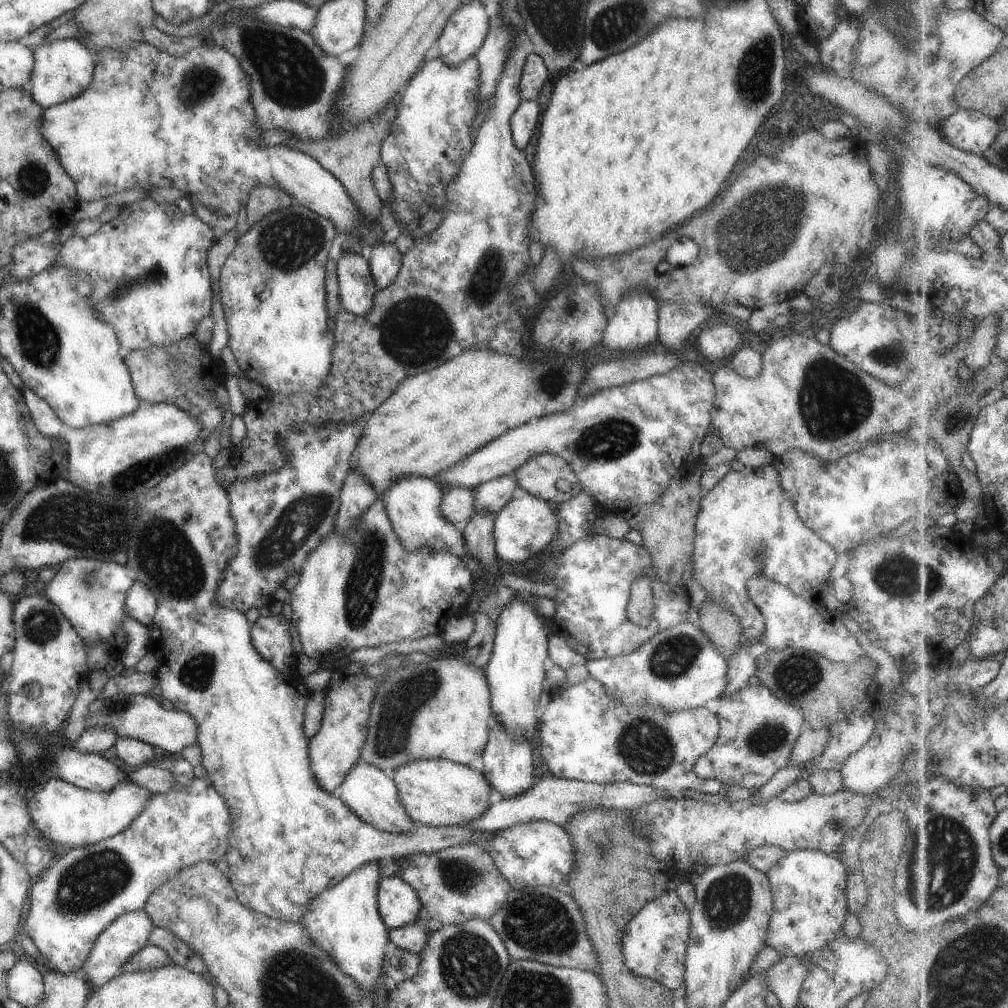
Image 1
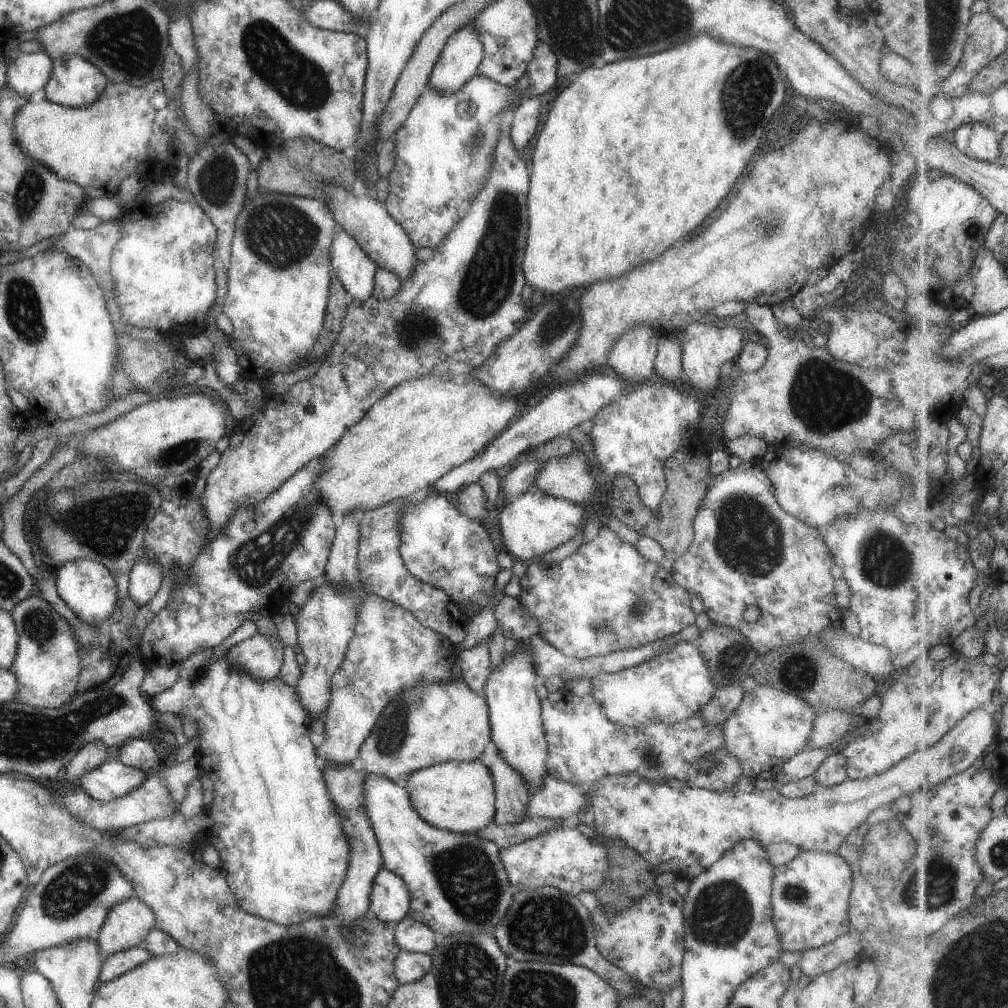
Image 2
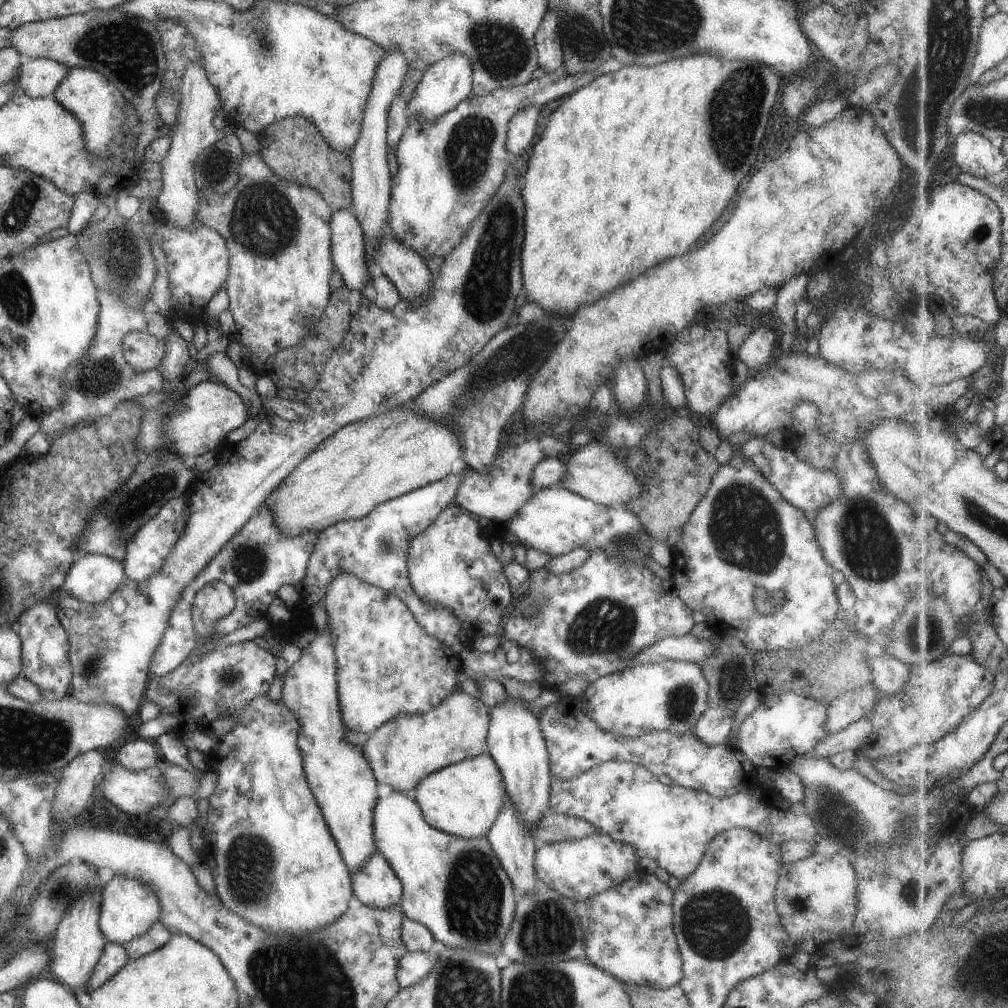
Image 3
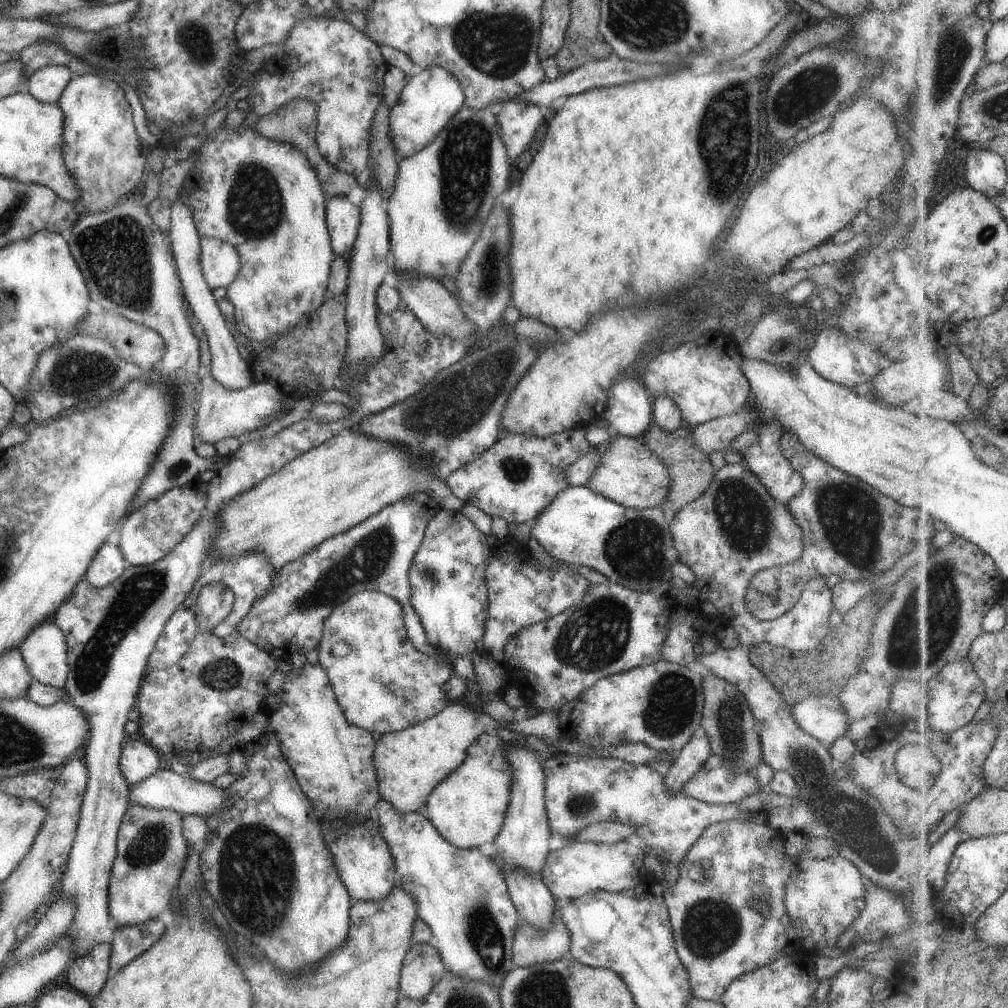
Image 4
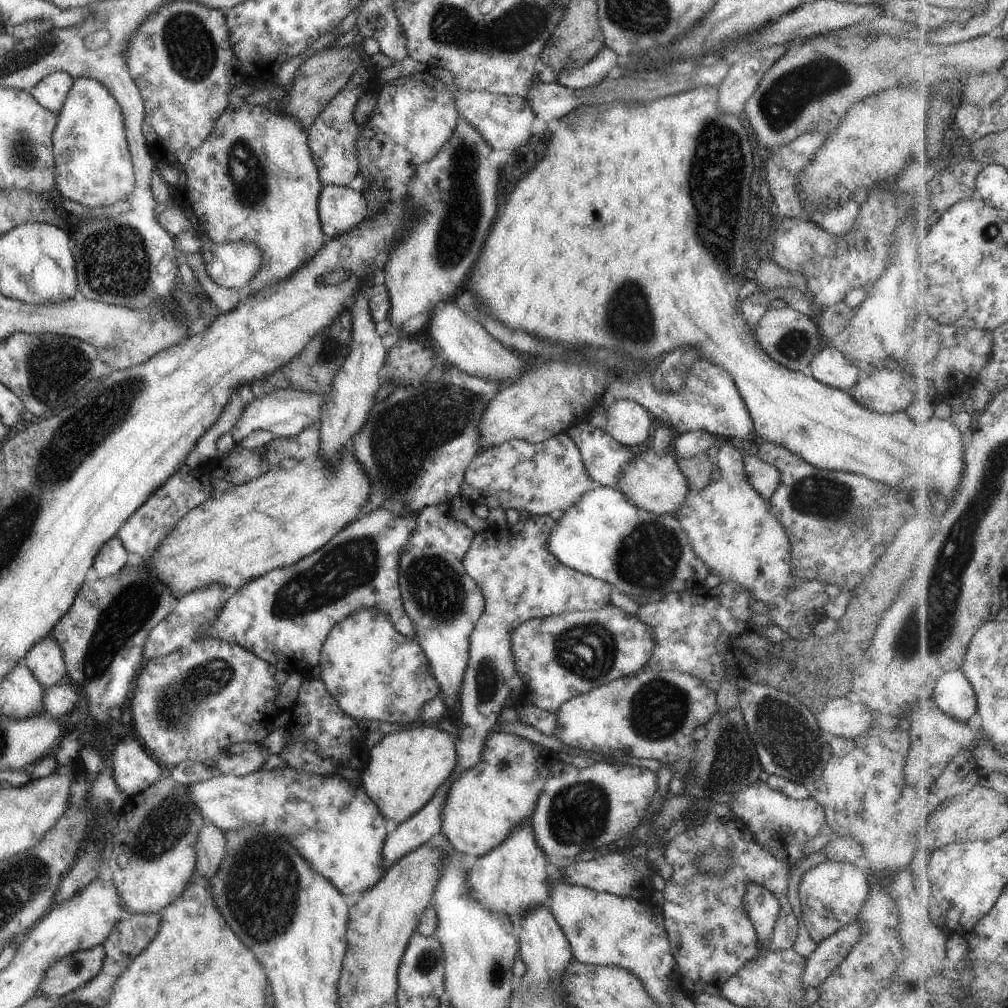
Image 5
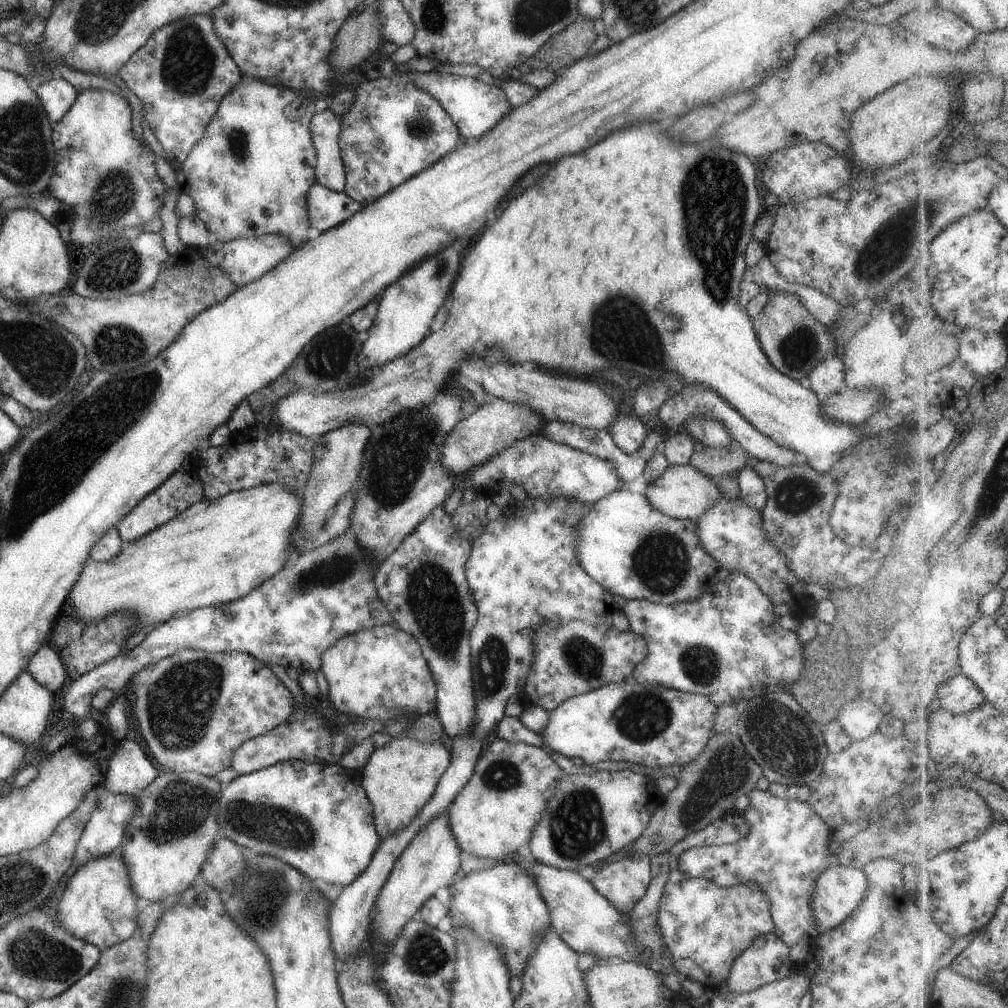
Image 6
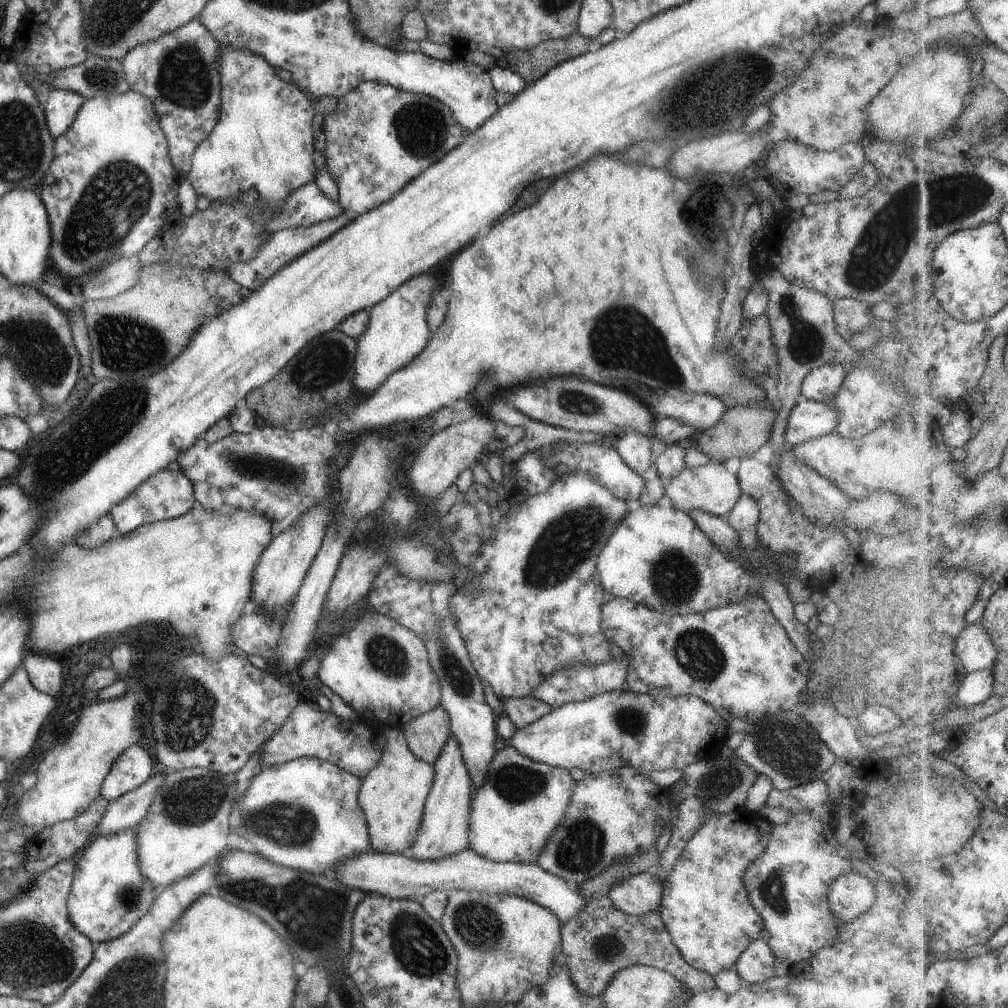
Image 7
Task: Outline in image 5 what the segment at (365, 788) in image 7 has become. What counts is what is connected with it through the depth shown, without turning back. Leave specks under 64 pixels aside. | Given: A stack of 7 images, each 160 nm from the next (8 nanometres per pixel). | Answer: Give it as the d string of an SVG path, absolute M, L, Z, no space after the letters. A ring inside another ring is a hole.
M416 723L408 727L396 728L372 746L368 750L365 766L356 775L356 778L371 802L375 803L383 818L385 820L389 818L389 820L399 824L425 806L425 803L433 796L438 786L448 779L455 763L454 737L437 729L436 726Z

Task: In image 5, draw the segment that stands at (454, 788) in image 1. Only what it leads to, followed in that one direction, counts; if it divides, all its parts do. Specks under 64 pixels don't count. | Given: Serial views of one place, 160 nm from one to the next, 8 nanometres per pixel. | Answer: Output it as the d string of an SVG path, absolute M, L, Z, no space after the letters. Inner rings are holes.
M494 729L483 741L480 759L449 786L440 812L440 834L451 850L479 858L519 823L529 820L545 779L559 766L555 753L514 734Z

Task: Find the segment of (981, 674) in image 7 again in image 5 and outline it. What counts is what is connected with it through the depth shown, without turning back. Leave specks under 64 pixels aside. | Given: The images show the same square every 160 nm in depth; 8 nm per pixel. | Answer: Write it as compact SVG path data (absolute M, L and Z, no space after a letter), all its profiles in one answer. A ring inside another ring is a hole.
M962 669L948 672L936 684L933 698L947 714L967 721L978 712L978 695Z

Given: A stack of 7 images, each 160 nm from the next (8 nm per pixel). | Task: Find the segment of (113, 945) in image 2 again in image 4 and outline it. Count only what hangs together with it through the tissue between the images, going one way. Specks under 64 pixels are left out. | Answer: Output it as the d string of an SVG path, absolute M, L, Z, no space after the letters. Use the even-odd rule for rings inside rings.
M127 807L116 832L115 854L107 883L107 910L115 926L143 924L169 906L184 869L188 844L182 833L182 816L165 809Z

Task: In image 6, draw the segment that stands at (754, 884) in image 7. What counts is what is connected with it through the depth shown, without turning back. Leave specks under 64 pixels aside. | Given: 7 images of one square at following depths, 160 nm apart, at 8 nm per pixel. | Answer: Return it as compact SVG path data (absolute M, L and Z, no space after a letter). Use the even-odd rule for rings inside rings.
M753 788L746 796L749 799L749 808L741 813L741 818L745 822L743 838L735 843L706 844L686 849L677 861L679 873L689 878L707 880L719 887L734 886L743 884L743 882L757 884L769 902L769 914L773 922L772 933L785 946L789 946L789 949L795 944L809 947L809 944L815 942L815 938L819 935L815 922L811 918L811 908L808 904L813 882L825 868L838 864L835 854L831 855L827 850L831 842L829 840L831 830L806 802L776 798L767 790L757 790L757 788Z

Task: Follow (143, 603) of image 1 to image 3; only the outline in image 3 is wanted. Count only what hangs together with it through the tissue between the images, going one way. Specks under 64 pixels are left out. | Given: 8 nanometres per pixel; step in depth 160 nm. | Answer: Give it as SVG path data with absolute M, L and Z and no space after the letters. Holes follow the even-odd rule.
M181 494L164 502L149 520L139 526L124 548L122 560L124 576L132 581L140 581L152 575L160 567L167 554L170 554L171 547L186 527L185 518L188 517L188 513L187 501Z

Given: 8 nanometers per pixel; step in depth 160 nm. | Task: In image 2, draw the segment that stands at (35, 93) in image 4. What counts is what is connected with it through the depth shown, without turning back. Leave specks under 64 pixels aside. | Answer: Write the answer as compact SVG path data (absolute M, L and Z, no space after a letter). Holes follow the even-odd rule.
M42 50L39 52L18 54L11 63L7 63L5 84L19 96L28 98L31 92L41 90L47 84L48 78L51 76L51 69L52 59Z

